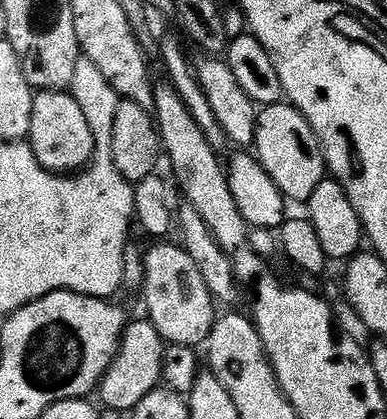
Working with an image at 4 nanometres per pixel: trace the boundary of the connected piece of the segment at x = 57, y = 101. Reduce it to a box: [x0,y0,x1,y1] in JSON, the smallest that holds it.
[29,91,95,173]

